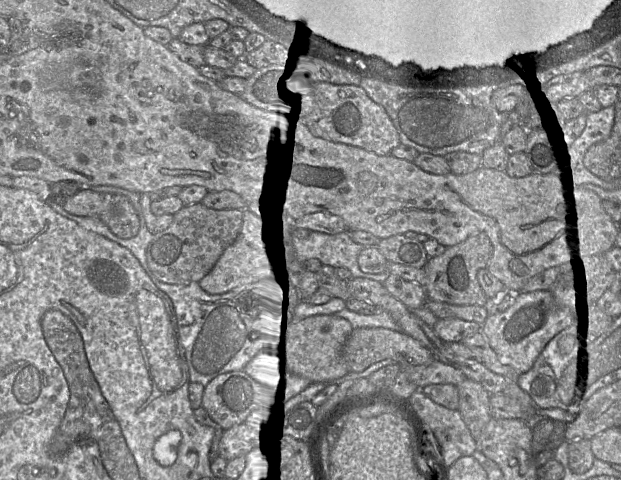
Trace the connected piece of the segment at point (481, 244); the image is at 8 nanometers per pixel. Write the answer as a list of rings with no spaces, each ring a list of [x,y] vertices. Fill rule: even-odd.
[[[480,232],[447,247],[442,255],[431,258],[424,268],[427,274],[425,290],[428,299],[446,304],[484,306],[487,297],[478,281],[478,271],[487,268],[492,252],[489,237]]]

